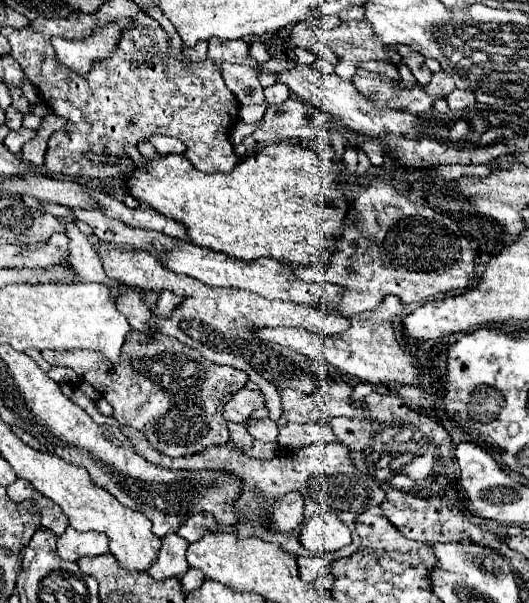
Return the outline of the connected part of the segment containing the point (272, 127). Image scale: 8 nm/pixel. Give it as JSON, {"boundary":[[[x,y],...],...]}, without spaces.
{"boundary":[[[290,97],[288,103],[266,109],[266,115],[254,137],[256,141],[266,141],[266,143],[280,143],[292,139],[310,141],[334,127],[336,121],[330,115],[318,111],[318,107],[310,103]]]}

